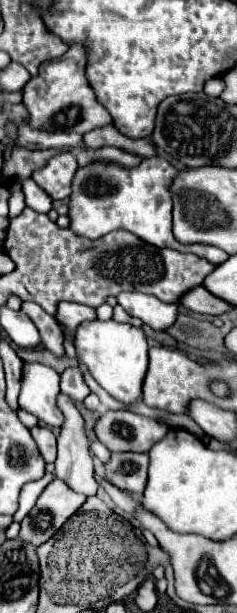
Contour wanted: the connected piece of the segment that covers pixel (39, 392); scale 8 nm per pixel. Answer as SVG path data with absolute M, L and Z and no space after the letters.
M24 362L22 366L22 390L18 404L48 426L64 424L64 416L56 406L56 396L60 392L58 380L58 372L50 366L38 362Z

